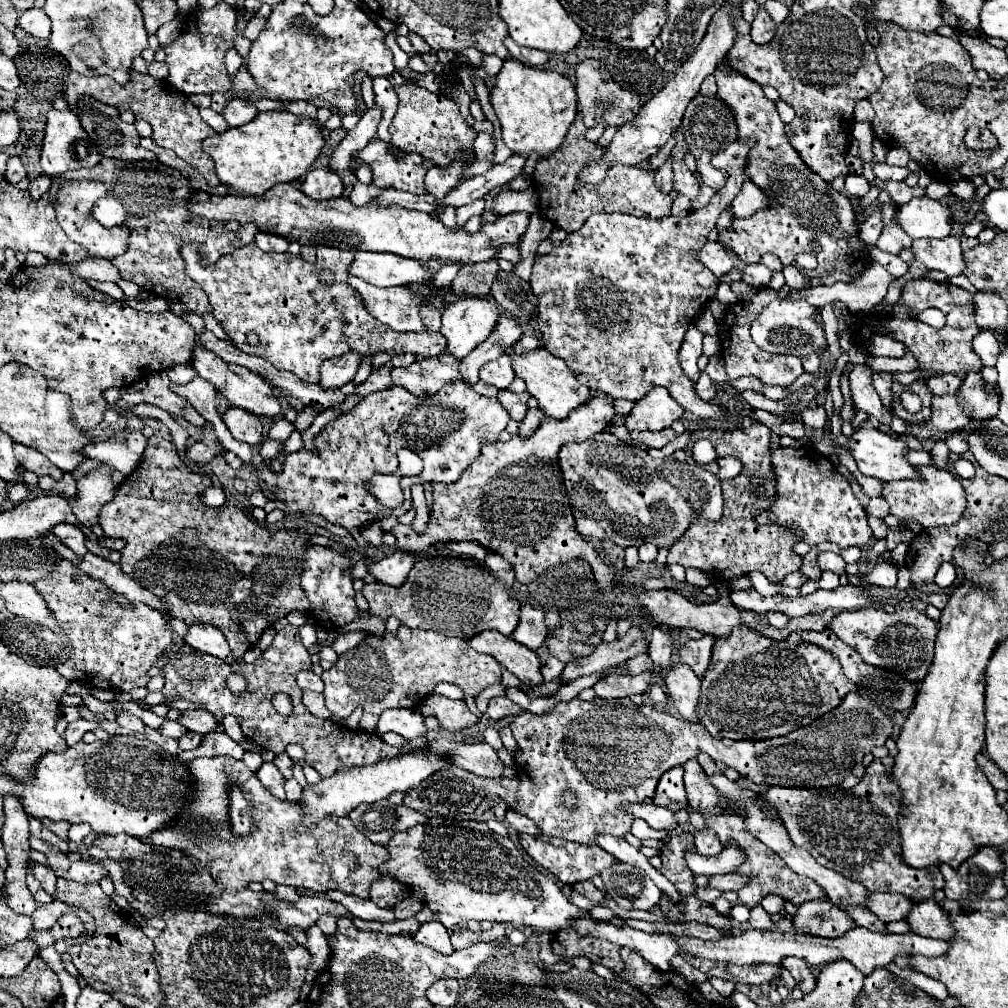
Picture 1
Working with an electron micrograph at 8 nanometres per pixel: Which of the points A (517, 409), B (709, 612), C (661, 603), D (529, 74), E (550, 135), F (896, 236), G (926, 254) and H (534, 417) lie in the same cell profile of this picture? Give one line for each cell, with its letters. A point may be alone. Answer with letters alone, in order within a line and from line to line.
A
B C
D E
F
G
H

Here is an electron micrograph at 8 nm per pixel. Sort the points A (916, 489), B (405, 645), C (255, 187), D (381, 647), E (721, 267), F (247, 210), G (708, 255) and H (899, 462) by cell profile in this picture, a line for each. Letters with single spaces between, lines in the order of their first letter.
A
B D
C
E G
F
H

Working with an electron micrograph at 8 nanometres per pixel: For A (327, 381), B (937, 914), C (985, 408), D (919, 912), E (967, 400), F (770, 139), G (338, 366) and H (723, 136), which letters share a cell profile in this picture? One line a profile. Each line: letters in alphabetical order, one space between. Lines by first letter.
A G
B D
C E
F
H

